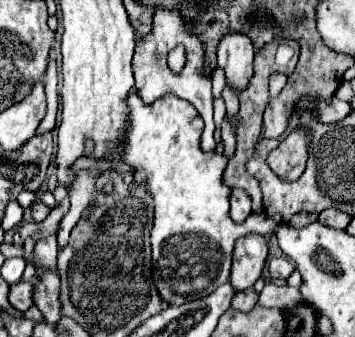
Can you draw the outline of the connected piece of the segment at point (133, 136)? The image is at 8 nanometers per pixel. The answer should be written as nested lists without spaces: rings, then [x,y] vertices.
[[[129,94],[127,106],[129,106],[129,126],[125,130],[125,140],[119,144],[119,148],[121,148],[121,160],[135,168],[135,182],[145,182],[155,200],[155,222],[151,230],[153,282],[161,298],[171,306],[205,298],[217,286],[229,280],[231,252],[233,252],[235,240],[251,232],[257,232],[261,236],[271,236],[273,230],[277,230],[277,224],[263,212],[249,214],[249,220],[245,220],[243,224],[237,224],[231,220],[229,188],[223,186],[221,182],[221,174],[229,158],[225,154],[201,150],[199,139],[204,123],[196,109],[187,100],[181,100],[173,94],[165,94],[153,104],[145,106],[137,94]]]

